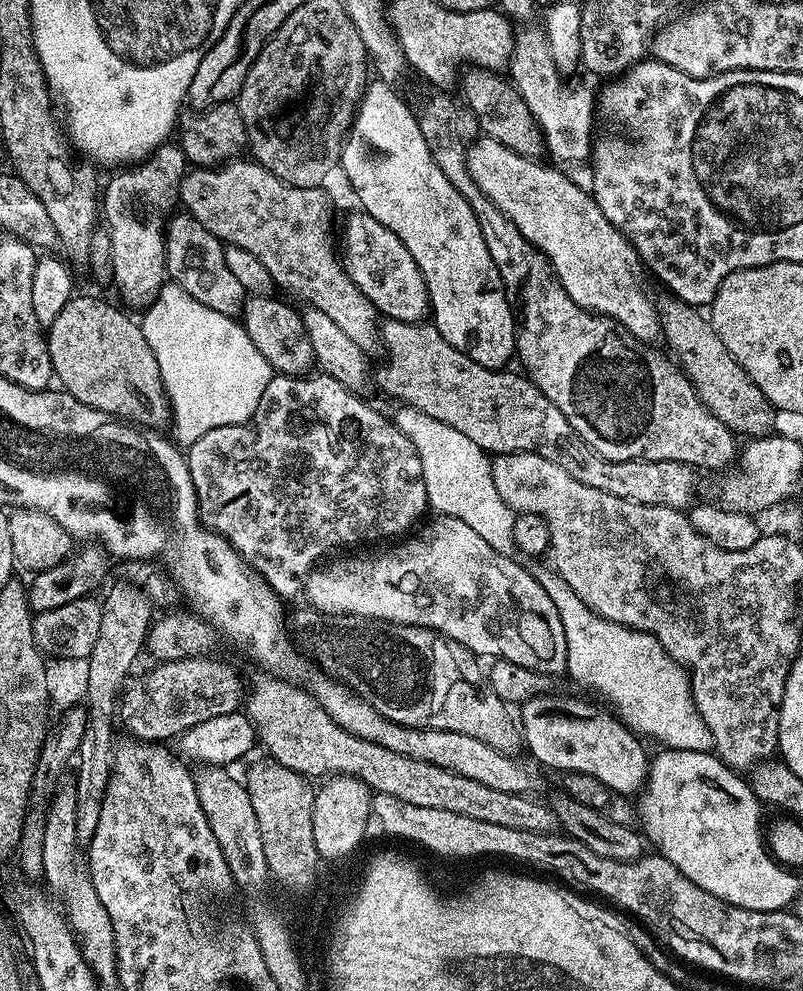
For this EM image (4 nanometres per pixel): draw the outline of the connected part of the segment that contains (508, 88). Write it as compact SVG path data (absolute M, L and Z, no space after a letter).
M479 66L469 69L464 76L464 100L468 103L469 110L480 116L480 128L484 131L481 133L487 139L502 142L502 146L523 156L543 157L545 141L542 139L542 129L515 87L505 77L504 81L502 77L496 76L500 74L495 71Z

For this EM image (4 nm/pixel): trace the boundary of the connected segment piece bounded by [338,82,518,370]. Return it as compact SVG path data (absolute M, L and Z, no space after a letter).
M369 83L359 97L360 105L356 112L354 108L350 127L342 140L339 167L344 167L348 184L360 199L359 207L378 222L382 222L386 230L398 234L402 246L410 250L410 258L414 258L426 282L431 323L436 325L442 338L474 362L487 368L503 369L507 365L504 363L513 359L518 324L514 319L513 305L512 308L508 305L508 296L504 293L504 279L498 274L498 266L494 266L494 258L490 258L490 250L486 250L482 230L478 230L478 218L474 218L470 202L466 202L466 198L462 198L462 194L458 194L458 190L450 186L446 174L438 170L438 162L434 162L430 146L426 146L426 138L422 138L422 130L409 101L404 101L388 85L391 83L380 83L384 84Z

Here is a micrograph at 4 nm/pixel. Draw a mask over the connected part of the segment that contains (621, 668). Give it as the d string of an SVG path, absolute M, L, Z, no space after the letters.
M540 562L529 563L527 570L537 580L538 585L546 590L554 610L558 610L558 618L562 618L562 630L566 634L567 674L569 672L580 684L593 684L606 699L613 700L619 719L623 720L633 732L661 740L664 743L661 745L665 749L712 752L712 735L692 700L689 679L675 660L669 660L668 655L664 653L664 647L649 632L639 632L618 622L610 622L598 613L590 611L586 602L582 602L582 598L574 594L573 588L566 583L566 578L556 573L555 568L547 563L544 563L545 565L536 563Z

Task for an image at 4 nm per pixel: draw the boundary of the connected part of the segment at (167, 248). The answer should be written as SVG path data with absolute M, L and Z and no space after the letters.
M187 210L180 213L163 229L164 254L167 275L186 294L190 294L198 302L218 310L233 318L239 317L246 298L245 288L238 278L234 278L230 266L226 266L224 257L225 245L202 222L198 222Z

